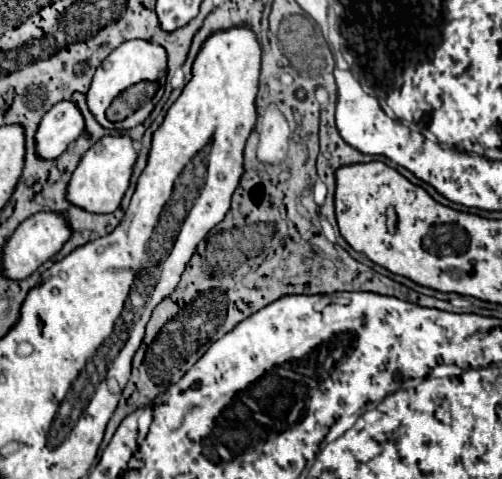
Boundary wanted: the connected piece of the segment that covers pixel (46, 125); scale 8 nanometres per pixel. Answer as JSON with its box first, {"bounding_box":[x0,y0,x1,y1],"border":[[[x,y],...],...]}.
{"bounding_box":[35,100,85,160],"border":[[[71,100],[57,102],[41,120],[35,134],[37,154],[53,160],[63,154],[71,142],[75,142],[85,130],[85,118],[77,104]]]}

